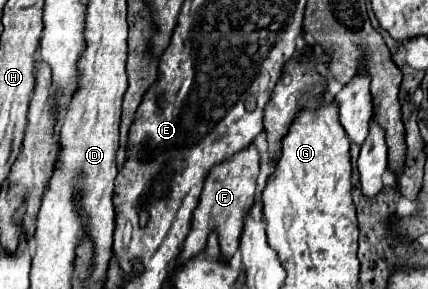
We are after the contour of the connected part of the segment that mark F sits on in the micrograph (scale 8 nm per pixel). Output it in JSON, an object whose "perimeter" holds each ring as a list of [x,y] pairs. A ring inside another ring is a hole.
{"perimeter":[[[255,145],[239,151],[231,159],[223,161],[219,167],[211,169],[211,173],[205,179],[205,187],[203,187],[203,193],[199,197],[199,205],[193,213],[193,227],[191,227],[191,231],[183,243],[183,249],[175,261],[177,267],[191,261],[193,257],[197,257],[205,249],[211,233],[217,233],[221,261],[227,263],[233,257],[233,253],[239,249],[239,239],[241,239],[241,231],[245,225],[245,215],[255,201],[257,175],[259,175],[259,153],[257,153]]]}

